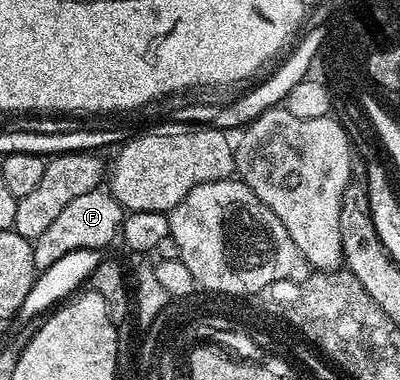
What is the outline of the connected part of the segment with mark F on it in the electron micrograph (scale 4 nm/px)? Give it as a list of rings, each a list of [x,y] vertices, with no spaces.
[[[99,187],[87,191],[85,195],[79,195],[77,199],[72,199],[72,203],[68,203],[68,207],[64,207],[64,211],[60,211],[60,215],[56,215],[56,219],[52,219],[52,223],[48,223],[48,228],[32,242],[35,270],[41,271],[52,267],[52,263],[64,259],[64,255],[72,251],[105,250],[105,245],[112,244],[119,236],[123,216],[122,204],[105,188]]]

